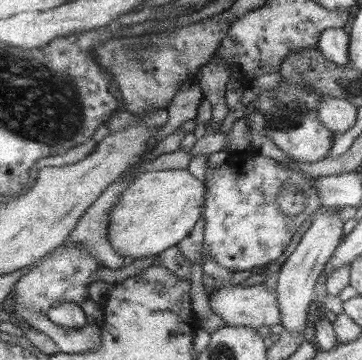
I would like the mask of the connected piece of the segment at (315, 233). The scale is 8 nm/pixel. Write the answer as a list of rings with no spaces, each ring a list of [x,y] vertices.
[[[338,209],[320,213],[313,219],[297,248],[280,269],[277,292],[279,293],[279,307],[284,329],[296,332],[298,335],[306,332],[304,323],[306,323],[310,303],[316,299],[318,277],[321,277],[326,262],[333,257],[334,251],[341,242],[342,233],[344,233],[342,227],[344,227],[344,221],[342,221]]]

